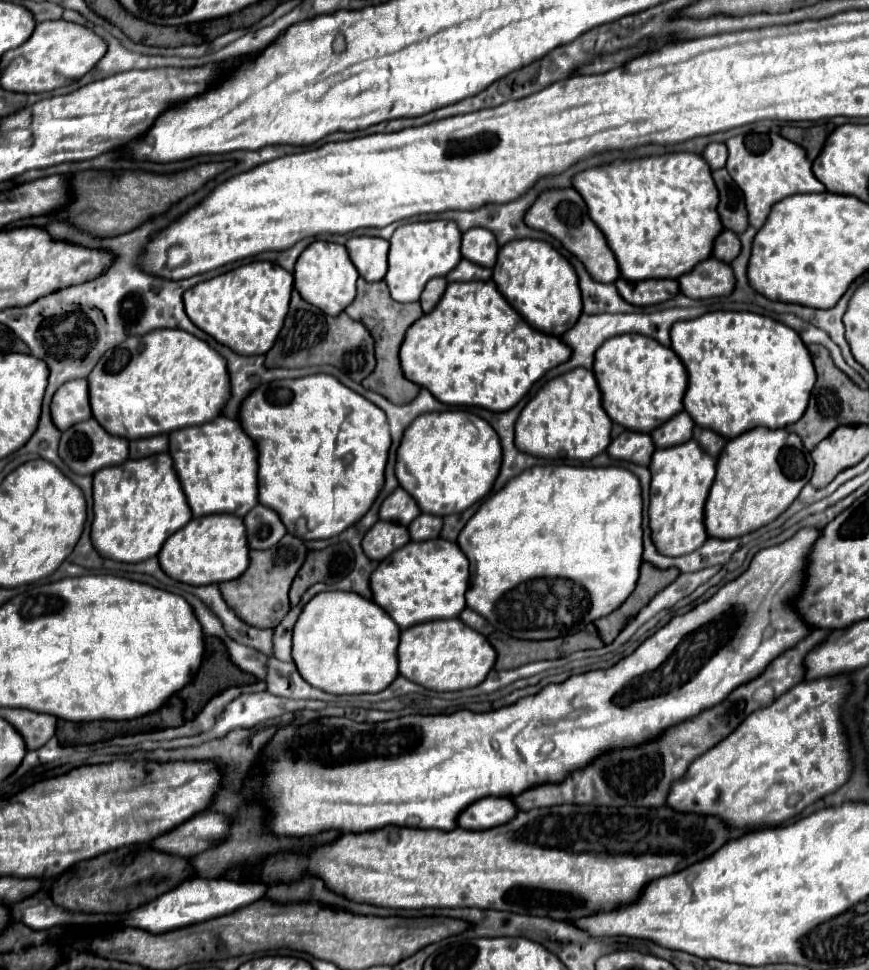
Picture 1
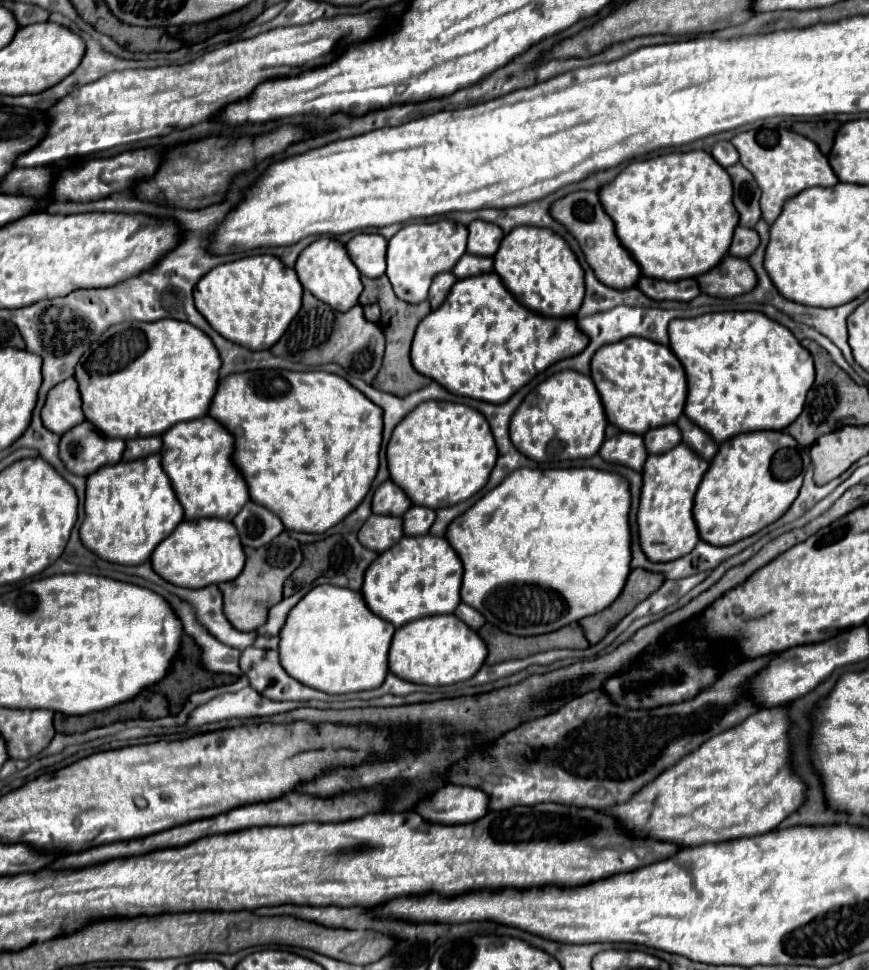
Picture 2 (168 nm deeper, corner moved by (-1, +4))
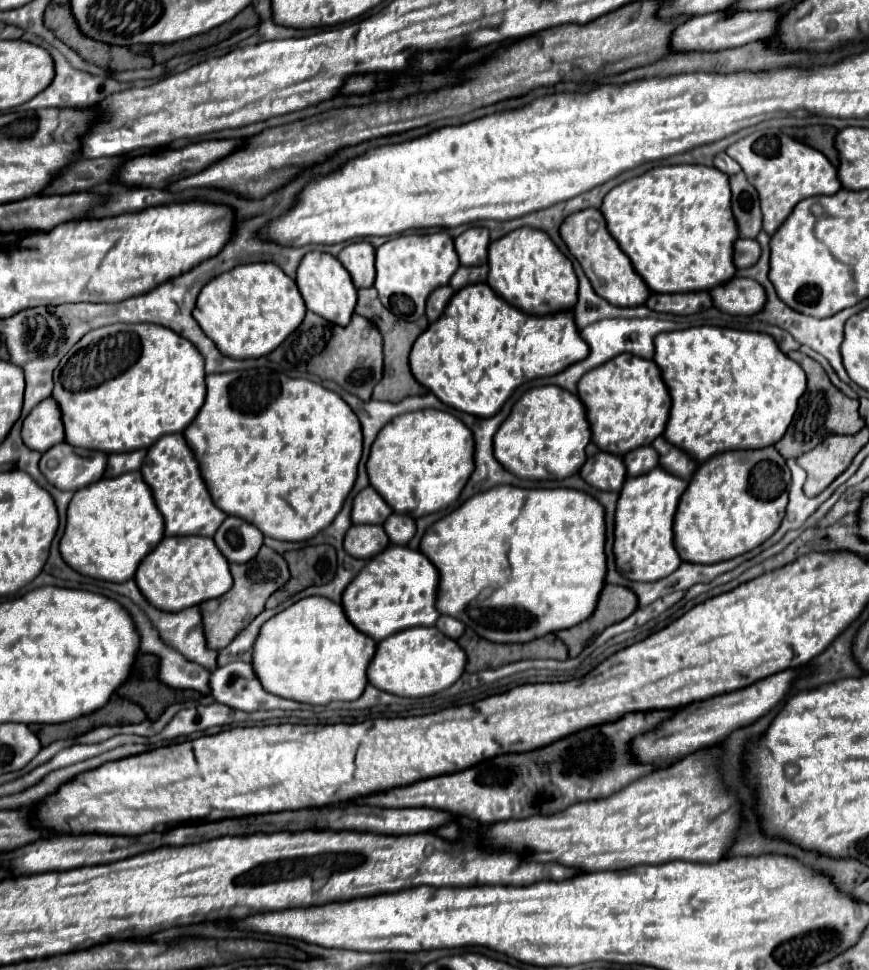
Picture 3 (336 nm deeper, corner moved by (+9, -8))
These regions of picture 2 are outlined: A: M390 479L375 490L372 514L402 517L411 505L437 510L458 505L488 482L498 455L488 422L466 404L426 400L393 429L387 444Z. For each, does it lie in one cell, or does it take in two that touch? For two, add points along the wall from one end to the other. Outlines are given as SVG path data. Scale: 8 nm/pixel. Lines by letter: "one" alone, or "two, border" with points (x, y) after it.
A: two, border (389, 479), (407, 496), (412, 504)

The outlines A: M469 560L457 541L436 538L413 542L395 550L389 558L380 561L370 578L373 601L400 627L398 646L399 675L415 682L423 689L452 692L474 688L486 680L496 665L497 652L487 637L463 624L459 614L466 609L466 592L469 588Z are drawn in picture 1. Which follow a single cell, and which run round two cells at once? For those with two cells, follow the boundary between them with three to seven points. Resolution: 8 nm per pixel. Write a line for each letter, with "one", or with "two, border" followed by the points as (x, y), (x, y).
A: two, border (458, 618), (432, 619), (416, 623), (401, 630)

